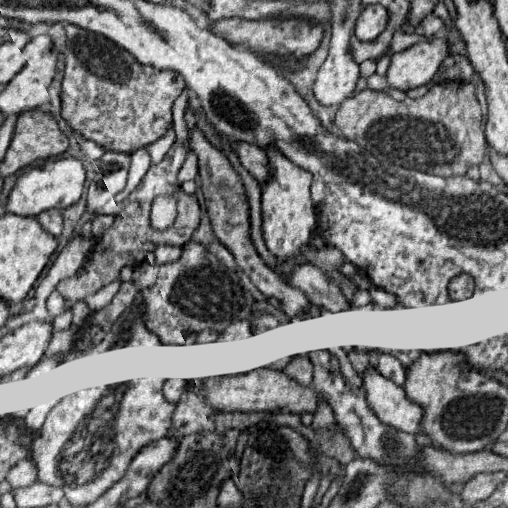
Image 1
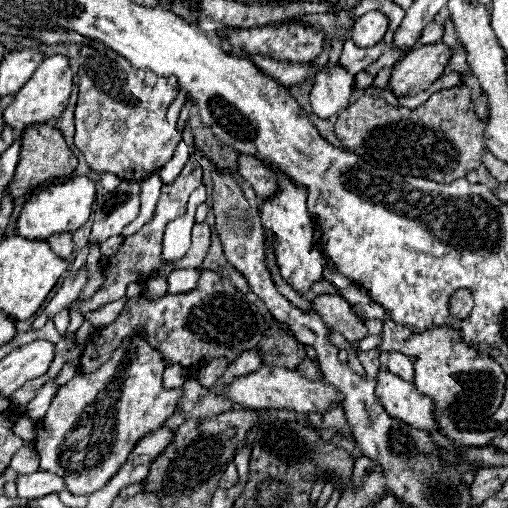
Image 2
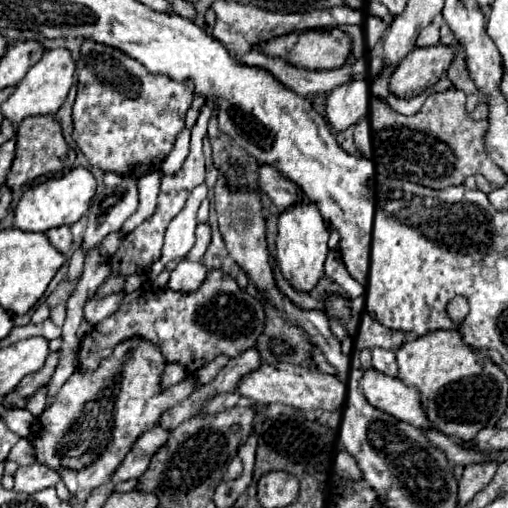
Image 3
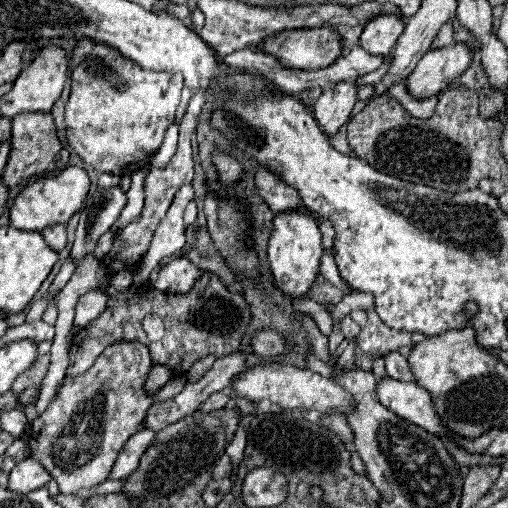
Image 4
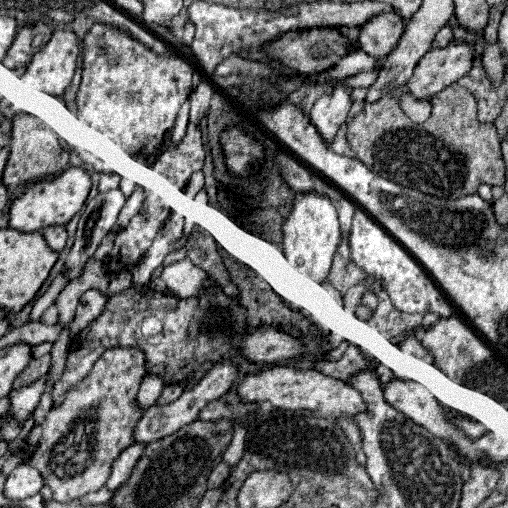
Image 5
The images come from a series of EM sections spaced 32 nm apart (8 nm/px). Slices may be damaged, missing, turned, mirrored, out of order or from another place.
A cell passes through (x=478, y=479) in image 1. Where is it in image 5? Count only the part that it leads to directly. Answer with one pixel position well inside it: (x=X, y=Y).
(x=483, y=481)

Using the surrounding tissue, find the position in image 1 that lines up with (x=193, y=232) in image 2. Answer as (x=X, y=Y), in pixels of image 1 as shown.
(x=179, y=208)

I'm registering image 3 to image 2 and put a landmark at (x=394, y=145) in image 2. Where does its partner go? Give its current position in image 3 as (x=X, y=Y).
(x=391, y=151)

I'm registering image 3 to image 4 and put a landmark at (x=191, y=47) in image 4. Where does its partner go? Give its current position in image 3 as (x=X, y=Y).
(x=201, y=48)

